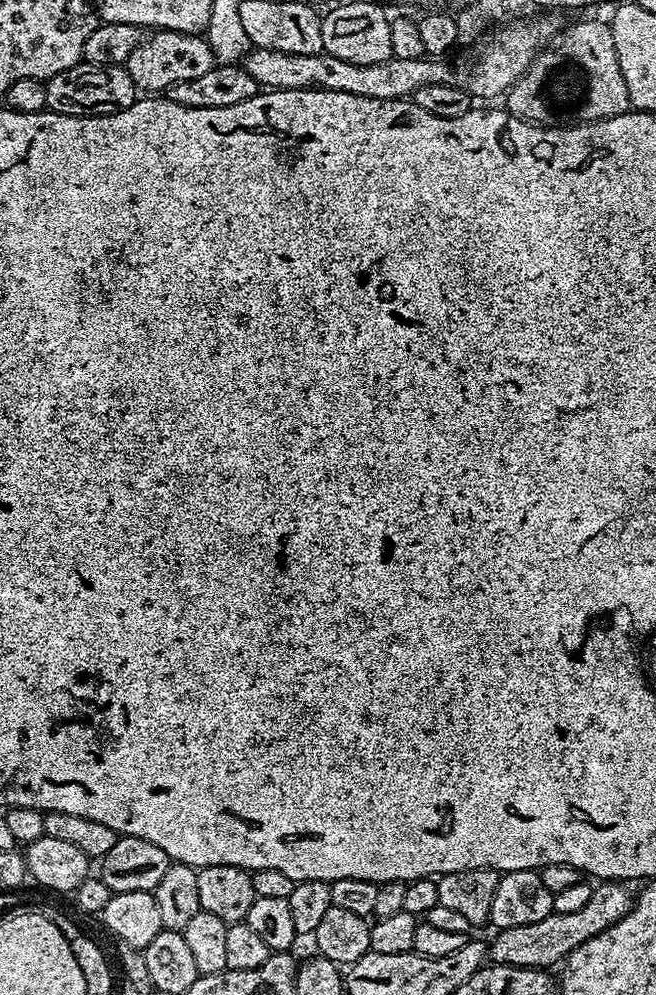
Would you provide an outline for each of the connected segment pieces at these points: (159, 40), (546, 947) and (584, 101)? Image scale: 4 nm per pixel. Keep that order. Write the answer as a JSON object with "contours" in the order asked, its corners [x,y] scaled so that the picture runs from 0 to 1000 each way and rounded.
{"contours":[[[[238,30],[227,36],[232,36],[227,40],[226,37],[215,39],[210,47],[198,54],[192,65],[204,86],[215,93],[255,93],[259,86],[271,82],[290,82],[290,78],[302,78],[306,74],[317,73],[332,63],[309,35]]],[[[915,886],[904,891],[893,911],[887,911],[887,915],[875,919],[851,919],[841,916],[832,923],[826,923],[826,927],[761,934],[755,938],[756,942],[747,945],[748,968],[825,975],[846,974],[864,965],[875,954],[887,951],[887,947],[899,947],[905,939],[918,939],[925,933],[936,931],[942,923],[956,919],[966,908],[966,896],[957,892],[962,891],[951,886]]],[[[884,20],[852,31],[813,58],[811,64],[771,93],[771,111],[809,125],[864,127],[936,119],[963,109],[936,50],[931,23]]]]}

